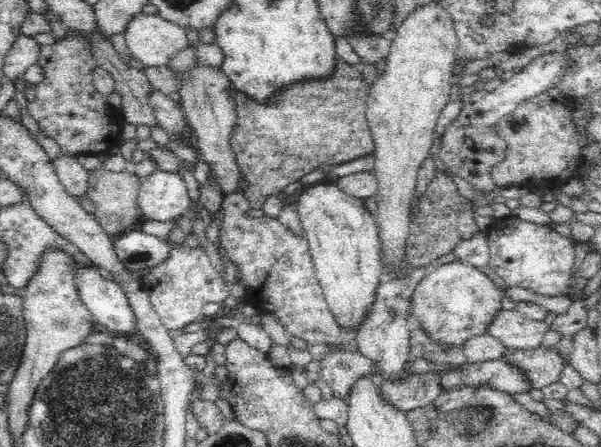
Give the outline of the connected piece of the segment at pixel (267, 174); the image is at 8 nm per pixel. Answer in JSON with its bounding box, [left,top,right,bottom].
[229,56,375,209]

